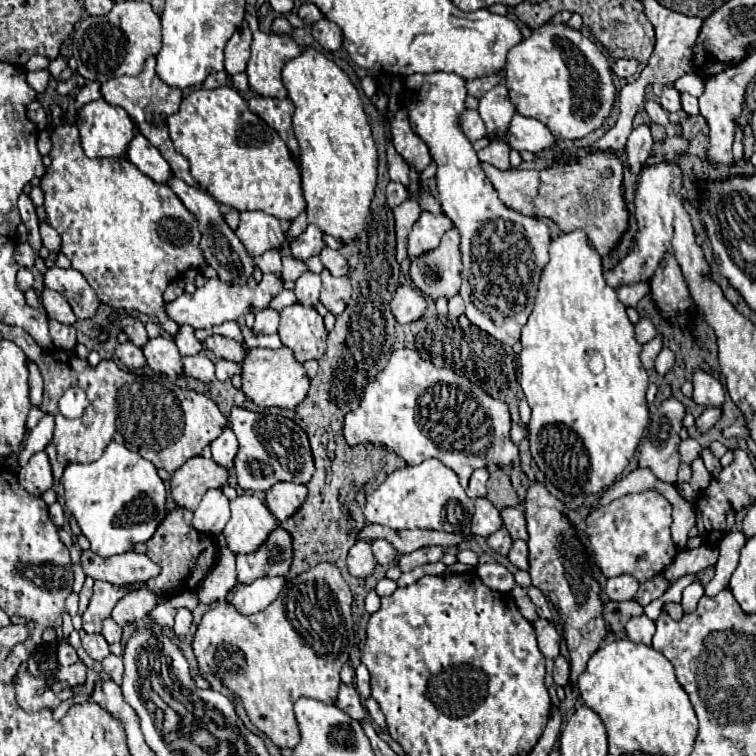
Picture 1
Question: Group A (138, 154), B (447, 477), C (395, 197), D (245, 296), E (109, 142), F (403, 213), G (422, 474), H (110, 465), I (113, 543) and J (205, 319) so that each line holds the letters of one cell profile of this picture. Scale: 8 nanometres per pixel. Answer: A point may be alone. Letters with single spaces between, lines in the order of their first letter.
A
B G
C
D J
E
F
H I

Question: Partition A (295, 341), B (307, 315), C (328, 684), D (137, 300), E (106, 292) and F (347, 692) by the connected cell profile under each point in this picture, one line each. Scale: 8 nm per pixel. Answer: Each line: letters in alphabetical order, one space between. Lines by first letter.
A B
C
D E
F

